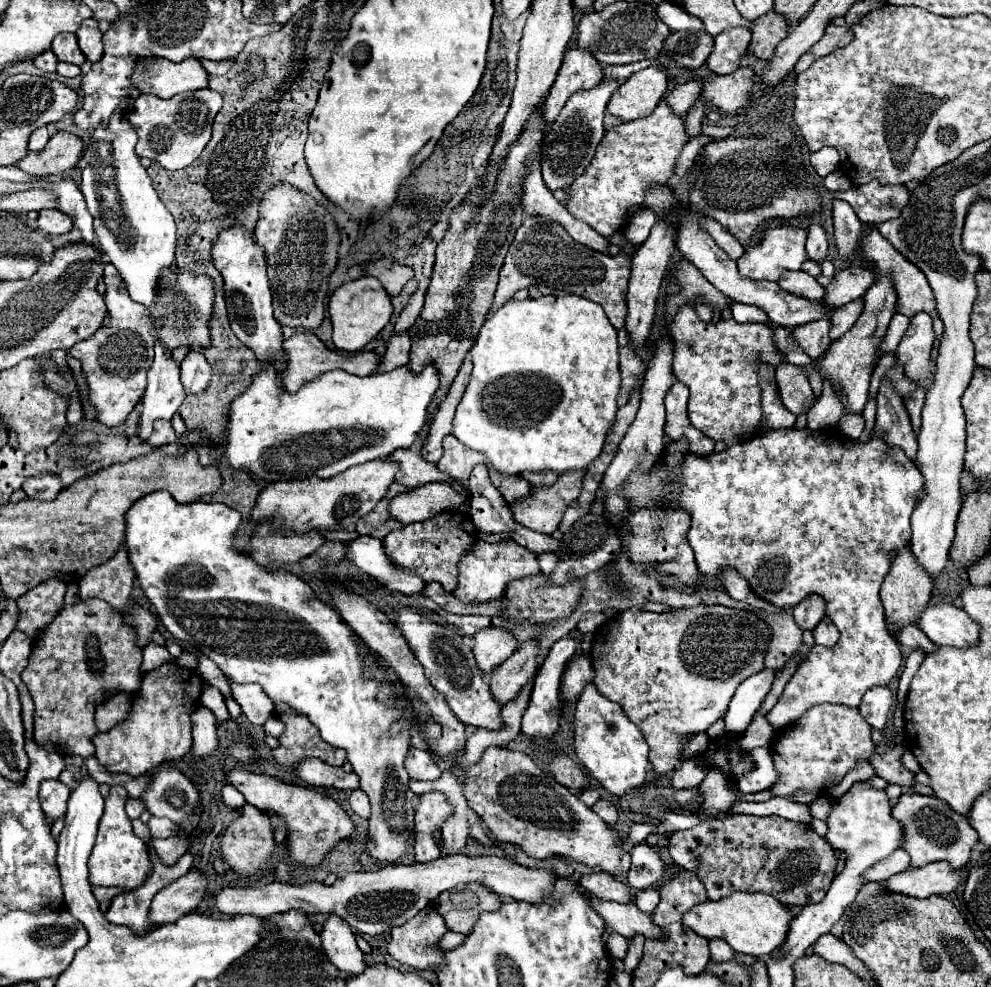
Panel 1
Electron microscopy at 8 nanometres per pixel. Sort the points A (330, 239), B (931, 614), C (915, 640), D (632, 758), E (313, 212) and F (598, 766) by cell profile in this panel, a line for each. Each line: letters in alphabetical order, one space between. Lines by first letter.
A E
B
C
D F

